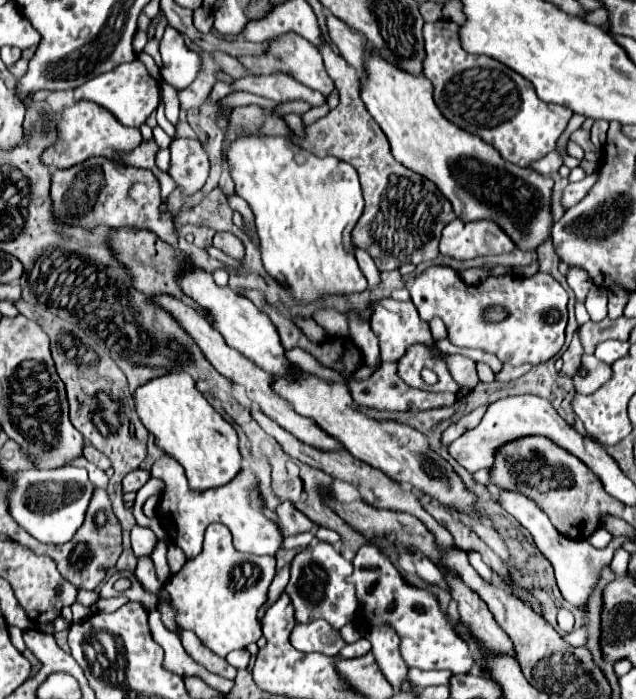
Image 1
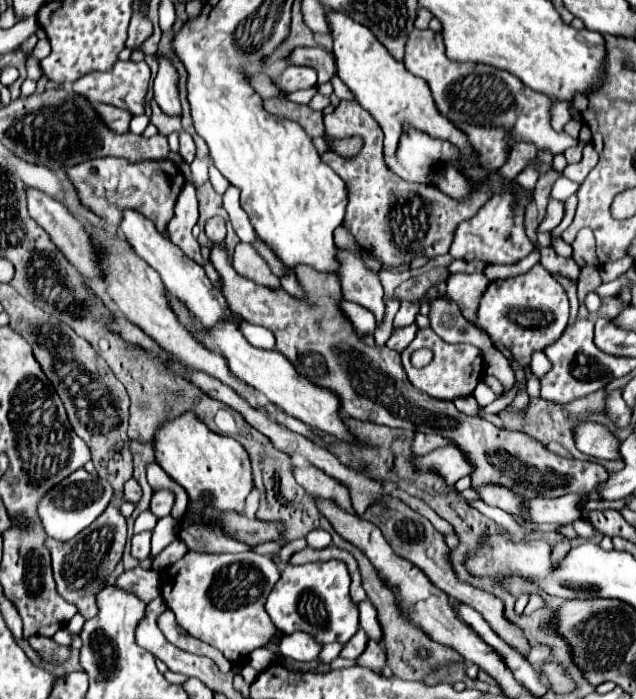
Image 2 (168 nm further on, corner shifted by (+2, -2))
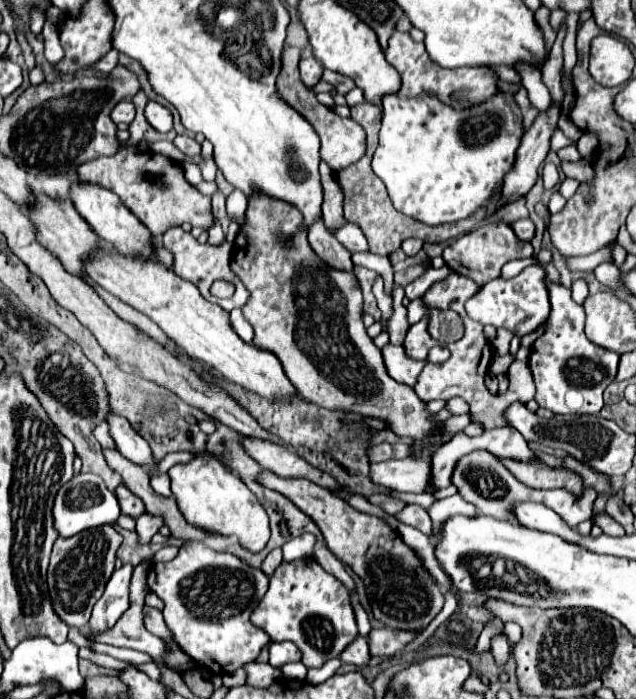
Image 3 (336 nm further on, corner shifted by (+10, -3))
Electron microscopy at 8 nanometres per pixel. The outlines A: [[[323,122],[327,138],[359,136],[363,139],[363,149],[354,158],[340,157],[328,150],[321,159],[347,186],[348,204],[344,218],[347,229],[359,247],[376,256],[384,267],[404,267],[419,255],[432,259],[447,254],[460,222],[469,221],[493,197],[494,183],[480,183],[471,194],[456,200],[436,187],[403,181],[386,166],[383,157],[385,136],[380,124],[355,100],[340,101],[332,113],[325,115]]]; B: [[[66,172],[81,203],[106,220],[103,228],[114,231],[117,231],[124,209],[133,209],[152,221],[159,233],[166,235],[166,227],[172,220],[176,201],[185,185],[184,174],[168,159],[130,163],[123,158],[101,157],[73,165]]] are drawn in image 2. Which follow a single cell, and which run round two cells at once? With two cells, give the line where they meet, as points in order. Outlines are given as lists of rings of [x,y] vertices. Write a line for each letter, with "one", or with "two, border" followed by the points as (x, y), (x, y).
A: one
B: one

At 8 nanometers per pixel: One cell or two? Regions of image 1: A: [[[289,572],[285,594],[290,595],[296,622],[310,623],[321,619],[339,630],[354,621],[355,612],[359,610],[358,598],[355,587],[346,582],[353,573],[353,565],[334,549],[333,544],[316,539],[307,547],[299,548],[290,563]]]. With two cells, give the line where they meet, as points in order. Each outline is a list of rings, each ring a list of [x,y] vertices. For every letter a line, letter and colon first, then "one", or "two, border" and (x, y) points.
A: one

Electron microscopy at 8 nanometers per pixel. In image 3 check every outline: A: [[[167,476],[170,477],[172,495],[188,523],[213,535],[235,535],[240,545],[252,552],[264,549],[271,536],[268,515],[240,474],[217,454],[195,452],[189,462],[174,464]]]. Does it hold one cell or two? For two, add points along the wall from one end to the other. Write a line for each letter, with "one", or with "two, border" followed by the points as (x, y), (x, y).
A: one

